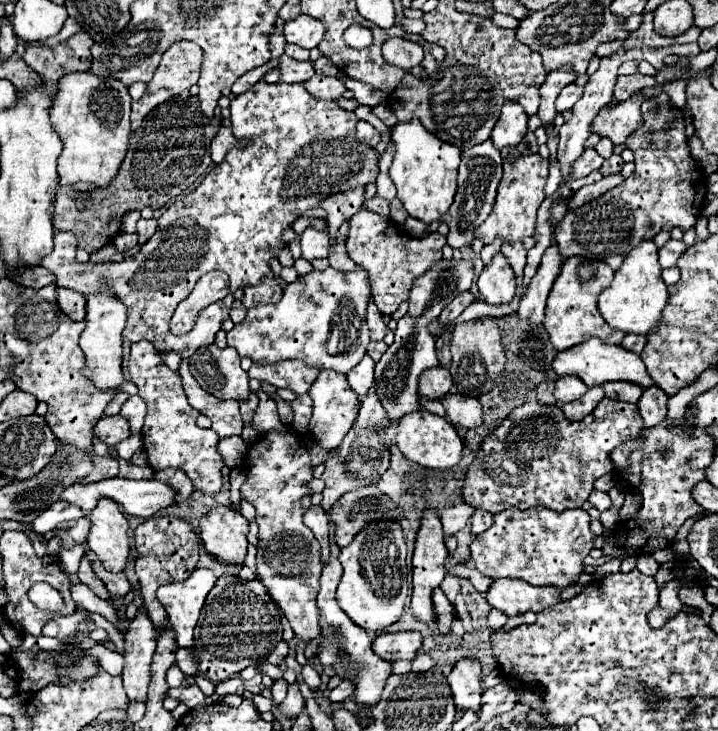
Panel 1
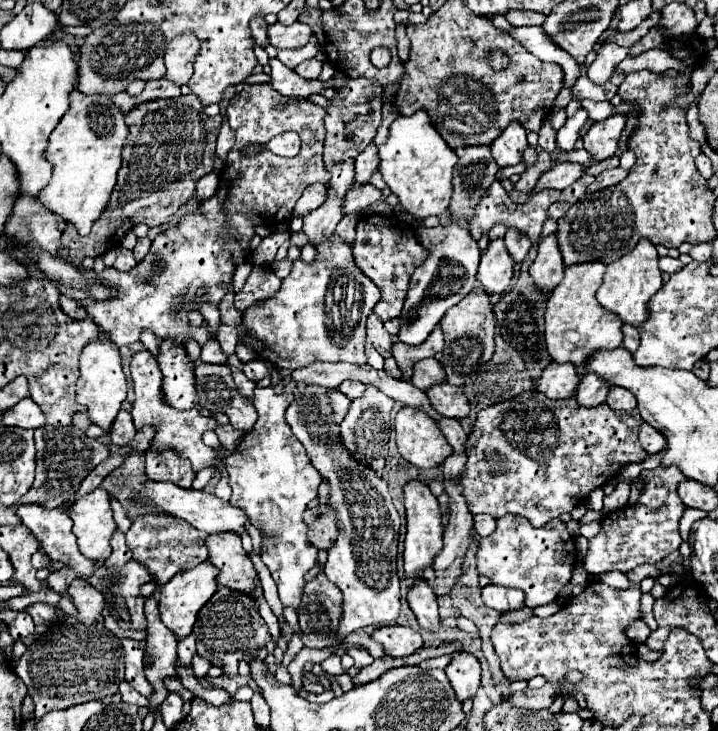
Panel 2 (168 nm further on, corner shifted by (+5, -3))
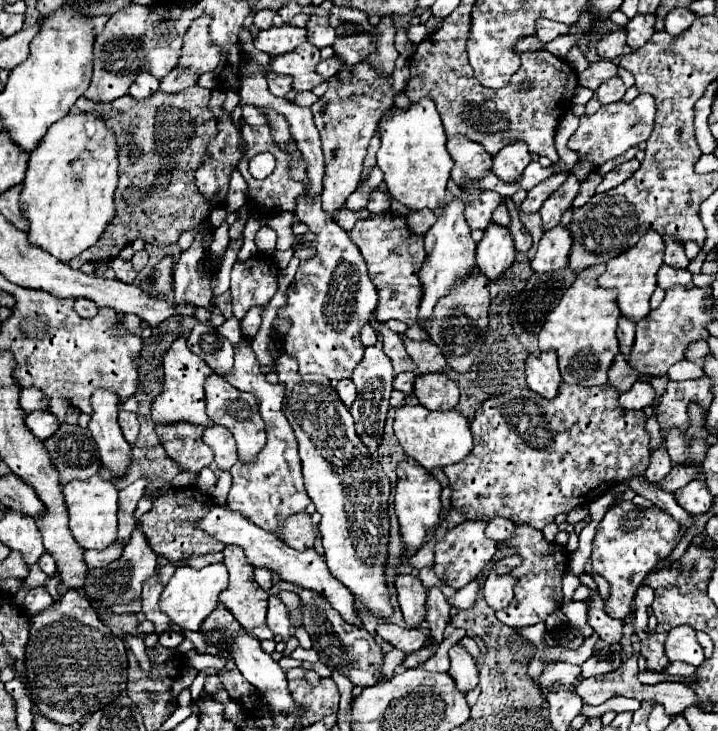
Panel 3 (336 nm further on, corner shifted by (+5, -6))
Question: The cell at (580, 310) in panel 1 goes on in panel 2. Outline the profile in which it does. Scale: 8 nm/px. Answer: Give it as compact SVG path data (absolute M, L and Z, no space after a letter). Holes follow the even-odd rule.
M586 262L586 264L574 264L568 266L564 272L562 282L554 288L546 302L546 348L552 360L556 362L572 362L578 368L578 374L582 376L580 368L584 360L598 348L618 348L622 344L622 322L618 316L606 312L596 302L596 290L602 284L606 266L602 262Z

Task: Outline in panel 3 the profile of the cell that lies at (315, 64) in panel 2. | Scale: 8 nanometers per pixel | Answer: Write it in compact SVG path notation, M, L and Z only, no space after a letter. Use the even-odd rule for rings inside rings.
M334 55L334 57L326 59L326 61L322 61L316 69L318 69L318 75L322 75L324 79L330 79L330 77L334 77L338 73L340 65L342 65L342 59L338 55Z

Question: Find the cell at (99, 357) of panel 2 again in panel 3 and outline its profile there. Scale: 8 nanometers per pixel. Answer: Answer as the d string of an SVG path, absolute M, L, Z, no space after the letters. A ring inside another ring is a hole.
M98 389L92 395L92 407L94 413L88 429L98 445L100 463L114 479L122 479L132 463L132 447L118 427L118 397L112 391Z

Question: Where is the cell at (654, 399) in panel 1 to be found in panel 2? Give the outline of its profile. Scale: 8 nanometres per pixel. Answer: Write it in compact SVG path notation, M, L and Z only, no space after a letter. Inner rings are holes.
M642 424L640 444L648 454L654 454L664 448L664 436L662 436L662 432L658 432L658 428L650 428L650 424Z

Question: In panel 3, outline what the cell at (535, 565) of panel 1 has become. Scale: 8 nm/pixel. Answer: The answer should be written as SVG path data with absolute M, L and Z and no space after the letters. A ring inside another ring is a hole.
M518 525L516 533L510 541L500 543L502 545L514 545L518 547L518 555L522 555L524 563L512 571L514 577L518 577L518 585L514 587L514 599L510 601L508 607L502 611L496 611L496 617L514 629L526 627L526 625L536 625L538 621L544 621L556 607L562 605L562 575L568 565L568 553L564 551L562 545L548 543L542 535L542 531L530 527L530 525Z

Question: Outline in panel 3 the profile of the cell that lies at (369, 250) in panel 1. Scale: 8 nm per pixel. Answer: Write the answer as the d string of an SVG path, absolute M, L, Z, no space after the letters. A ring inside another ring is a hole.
M392 213L372 215L370 219L360 219L350 233L350 239L358 245L372 283L378 289L380 303L376 317L386 323L390 319L404 321L406 325L416 325L418 321L418 299L422 299L422 283L418 283L418 271L426 259L426 251L422 247L422 235L414 235L406 227L406 219L402 215L392 217Z

